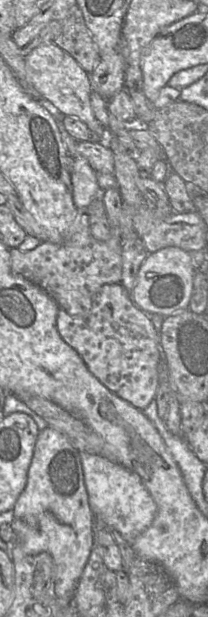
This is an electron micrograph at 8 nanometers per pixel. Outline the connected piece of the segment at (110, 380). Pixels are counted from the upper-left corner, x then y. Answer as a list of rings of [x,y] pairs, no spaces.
[[[104,285],[86,316],[73,316],[60,309],[57,330],[62,339],[79,353],[90,372],[115,395],[138,409],[144,409],[154,401],[162,356],[159,331],[123,285]]]

